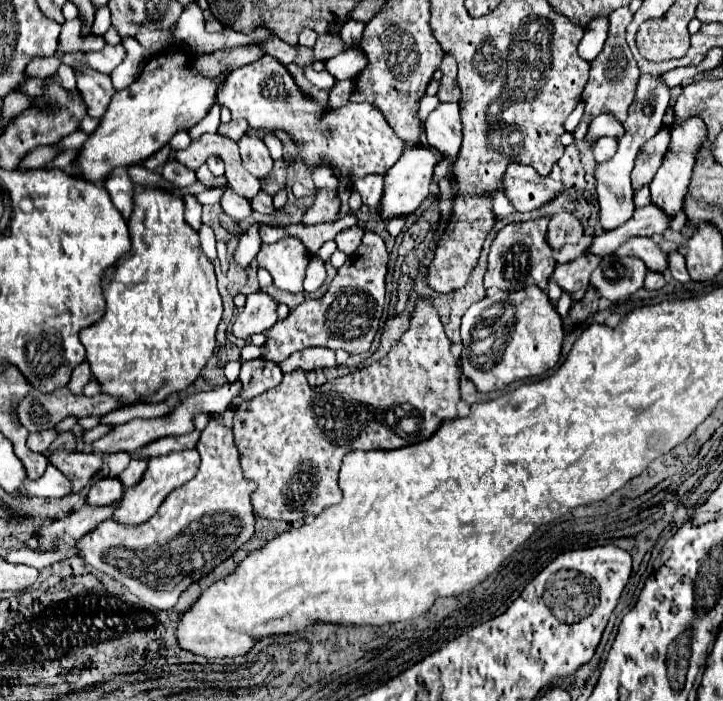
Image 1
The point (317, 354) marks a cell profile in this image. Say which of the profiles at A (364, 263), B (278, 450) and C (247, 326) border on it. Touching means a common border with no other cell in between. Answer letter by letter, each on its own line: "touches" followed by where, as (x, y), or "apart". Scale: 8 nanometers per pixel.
A: touches (308, 347)
B: touches (295, 369)
C: apart

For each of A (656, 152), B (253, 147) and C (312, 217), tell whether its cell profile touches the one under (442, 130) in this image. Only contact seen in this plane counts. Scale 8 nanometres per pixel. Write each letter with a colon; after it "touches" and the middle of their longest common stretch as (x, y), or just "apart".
A: apart
B: apart
C: apart

